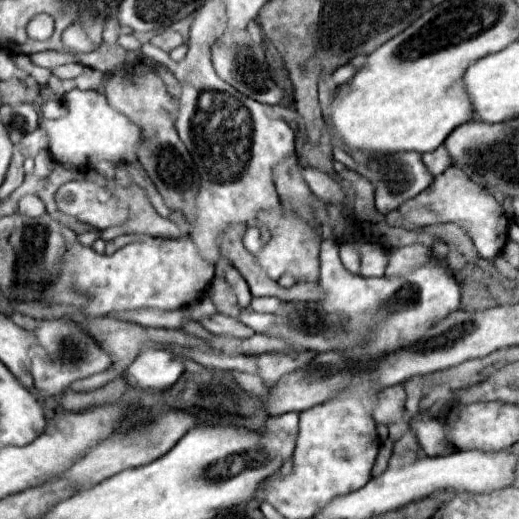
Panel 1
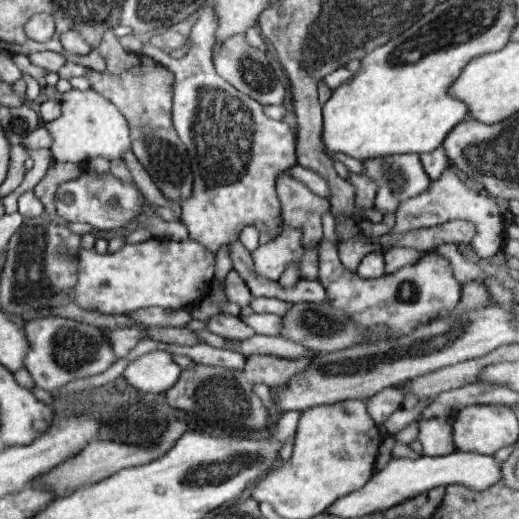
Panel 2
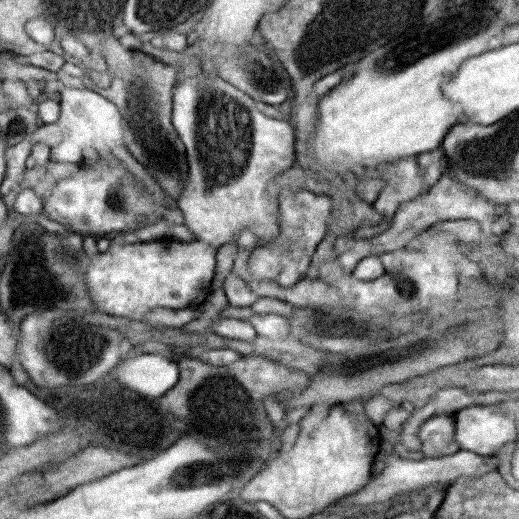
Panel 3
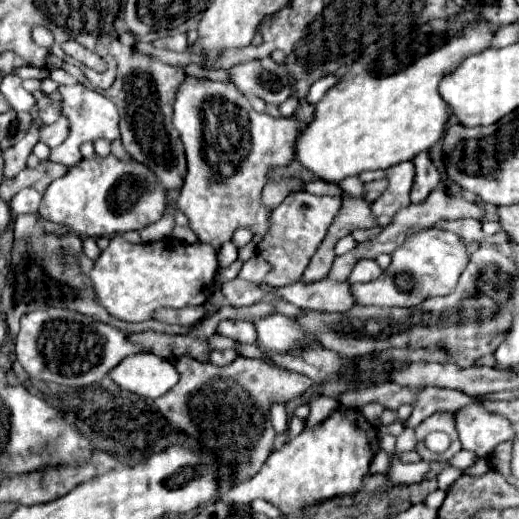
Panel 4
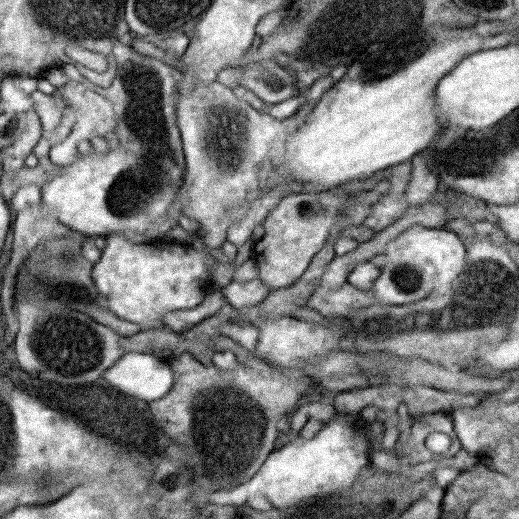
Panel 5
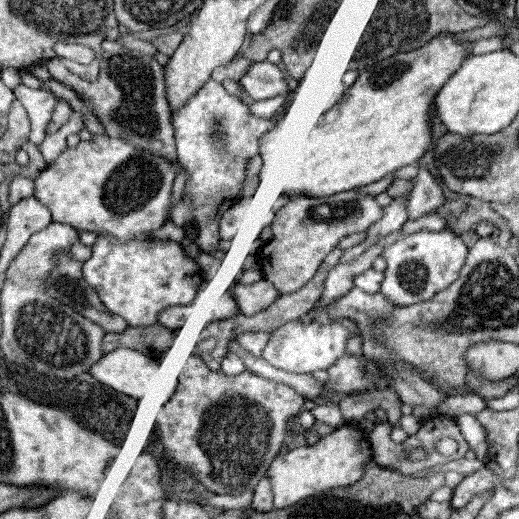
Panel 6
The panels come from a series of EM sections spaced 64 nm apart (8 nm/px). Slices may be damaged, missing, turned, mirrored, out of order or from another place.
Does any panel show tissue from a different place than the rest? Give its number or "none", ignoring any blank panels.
none

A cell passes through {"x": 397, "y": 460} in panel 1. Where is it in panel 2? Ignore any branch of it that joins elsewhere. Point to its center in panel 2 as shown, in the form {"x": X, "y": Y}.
{"x": 400, "y": 451}

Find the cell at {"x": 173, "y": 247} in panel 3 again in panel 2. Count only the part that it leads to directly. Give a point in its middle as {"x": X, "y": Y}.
{"x": 156, "y": 273}

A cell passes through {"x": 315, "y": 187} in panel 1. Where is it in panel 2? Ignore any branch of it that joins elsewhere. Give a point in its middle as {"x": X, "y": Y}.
{"x": 315, "y": 182}

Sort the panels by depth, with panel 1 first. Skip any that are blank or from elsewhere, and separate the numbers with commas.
1, 2, 3, 4, 5, 6

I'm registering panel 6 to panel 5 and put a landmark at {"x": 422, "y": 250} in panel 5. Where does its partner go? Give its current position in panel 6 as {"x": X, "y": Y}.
{"x": 427, "y": 252}

